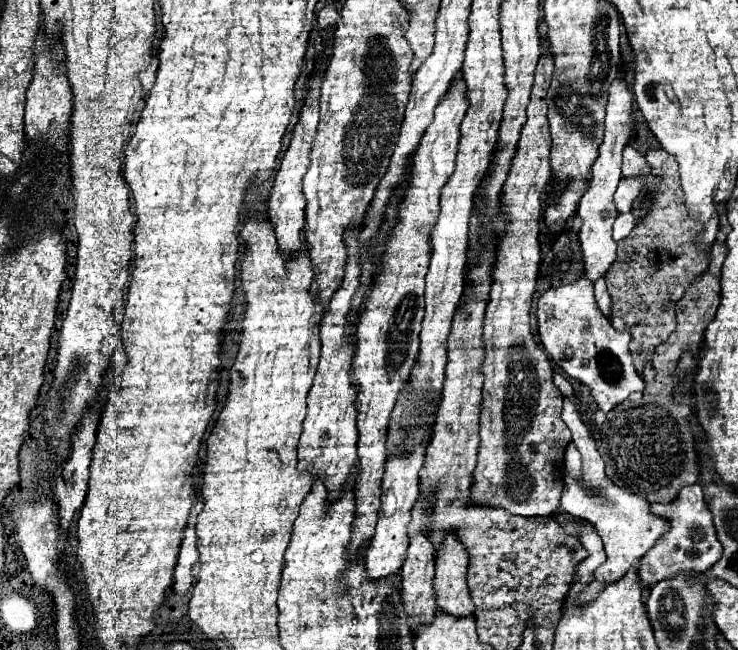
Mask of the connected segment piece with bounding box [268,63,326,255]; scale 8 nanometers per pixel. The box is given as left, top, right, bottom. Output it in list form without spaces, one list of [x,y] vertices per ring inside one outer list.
[[[324,63],[324,67],[320,67],[318,75],[312,77],[310,83],[308,83],[306,105],[302,107],[300,121],[296,123],[296,127],[292,131],[290,147],[288,147],[288,151],[284,153],[284,157],[280,161],[280,169],[276,171],[274,187],[272,187],[272,193],[270,193],[270,199],[268,199],[268,215],[270,215],[270,221],[274,223],[276,241],[278,241],[280,251],[284,255],[286,253],[294,253],[294,251],[298,251],[302,247],[304,209],[306,209],[306,197],[302,193],[302,179],[304,179],[304,173],[308,171],[308,153],[310,153],[312,141],[316,137],[316,127],[318,127],[318,95],[320,95],[320,81],[322,81],[324,69],[326,69],[326,63]]]

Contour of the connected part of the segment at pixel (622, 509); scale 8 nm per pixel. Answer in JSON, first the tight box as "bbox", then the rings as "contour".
{"bbox":[560,399,668,603],"contour":[[[564,399],[562,419],[568,425],[568,429],[572,431],[572,441],[576,443],[576,447],[582,455],[582,477],[580,477],[580,481],[572,481],[572,477],[568,477],[568,473],[564,475],[564,491],[560,497],[560,507],[576,519],[590,521],[598,529],[598,533],[604,541],[604,551],[608,555],[608,561],[604,565],[600,565],[594,573],[596,581],[588,589],[584,589],[584,593],[580,595],[580,601],[586,603],[596,597],[596,593],[602,589],[602,585],[606,581],[616,581],[618,577],[622,577],[634,565],[636,559],[640,559],[652,545],[656,545],[656,541],[664,533],[668,533],[668,521],[660,515],[654,515],[650,511],[648,501],[612,485],[612,481],[608,481],[608,477],[604,473],[604,459],[600,457],[600,453],[588,433],[588,427],[580,419],[576,405],[568,399]]]}

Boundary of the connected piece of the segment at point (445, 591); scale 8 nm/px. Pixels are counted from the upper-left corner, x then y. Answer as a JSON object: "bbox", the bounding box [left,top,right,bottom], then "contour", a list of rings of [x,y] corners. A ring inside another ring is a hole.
{"bbox":[436,533,474,617],"contour":[[[446,533],[436,557],[436,607],[456,617],[474,613],[468,589],[468,551],[456,533]]]}

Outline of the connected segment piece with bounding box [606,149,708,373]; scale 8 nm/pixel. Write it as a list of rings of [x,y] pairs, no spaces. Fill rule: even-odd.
[[[664,149],[648,151],[646,159],[652,165],[654,173],[662,177],[660,191],[656,193],[648,217],[642,219],[632,229],[632,233],[618,243],[618,259],[626,263],[612,265],[606,273],[606,285],[612,297],[610,323],[616,325],[614,329],[618,331],[626,329],[632,333],[630,353],[634,357],[638,373],[642,371],[642,365],[652,359],[656,345],[668,339],[668,335],[674,331],[676,301],[684,295],[694,277],[704,273],[704,269],[708,267],[704,253],[696,249],[698,231],[702,227],[688,217],[676,159]]]

